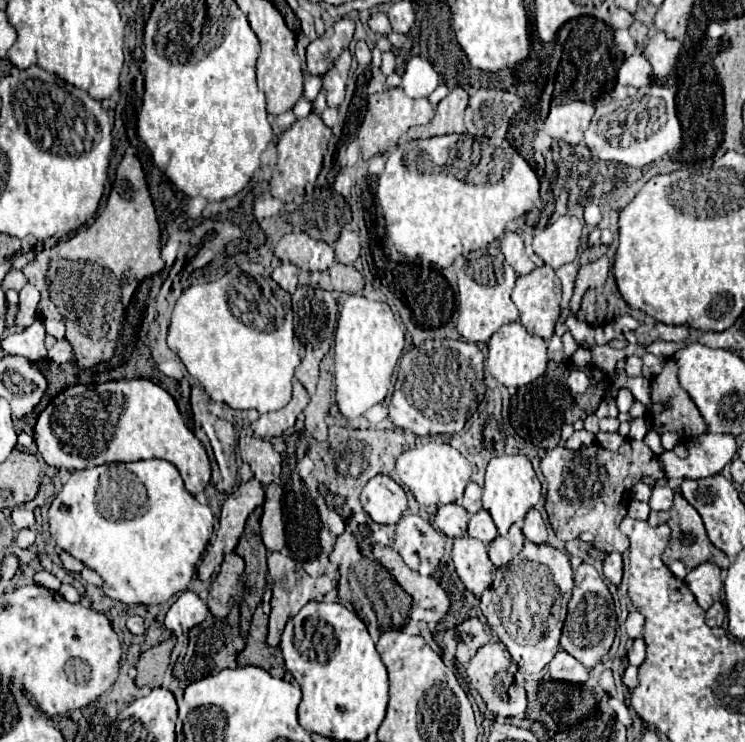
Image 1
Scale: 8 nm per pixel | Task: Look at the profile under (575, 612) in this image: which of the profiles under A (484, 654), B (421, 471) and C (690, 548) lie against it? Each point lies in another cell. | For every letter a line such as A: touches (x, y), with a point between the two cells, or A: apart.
A: apart
B: apart
C: apart

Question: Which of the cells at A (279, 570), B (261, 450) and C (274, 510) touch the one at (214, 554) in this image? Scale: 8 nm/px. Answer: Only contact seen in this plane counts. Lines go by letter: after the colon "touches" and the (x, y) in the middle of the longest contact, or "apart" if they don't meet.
A: apart
B: touches (260, 482)
C: touches (264, 498)

